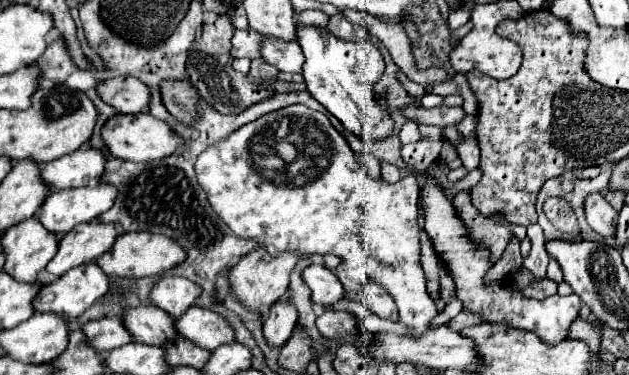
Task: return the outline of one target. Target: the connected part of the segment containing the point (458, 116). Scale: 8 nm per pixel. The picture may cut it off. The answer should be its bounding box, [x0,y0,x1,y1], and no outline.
[403,105,467,129]

